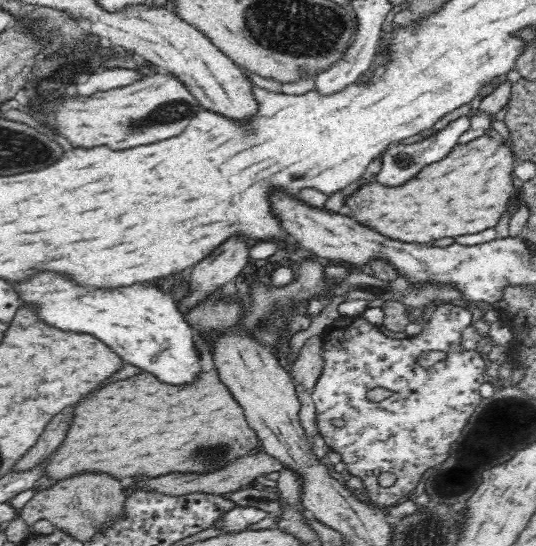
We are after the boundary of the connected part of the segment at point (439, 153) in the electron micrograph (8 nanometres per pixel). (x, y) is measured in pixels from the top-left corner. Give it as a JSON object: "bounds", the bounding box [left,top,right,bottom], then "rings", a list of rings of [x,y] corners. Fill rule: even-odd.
{"bounds":[376,117,470,186],"rings":[[[459,117],[448,123],[448,125],[435,135],[425,138],[422,141],[414,142],[409,145],[395,145],[391,143],[388,150],[381,158],[381,169],[376,176],[376,180],[384,186],[402,186],[408,180],[412,180],[418,172],[434,162],[442,160],[454,146],[458,145],[458,139],[463,132],[469,129],[470,117]]]}

